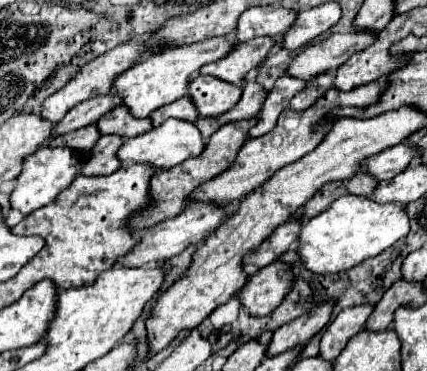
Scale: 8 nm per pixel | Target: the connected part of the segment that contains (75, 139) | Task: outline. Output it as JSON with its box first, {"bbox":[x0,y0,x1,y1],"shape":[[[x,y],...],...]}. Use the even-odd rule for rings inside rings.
{"bbox":[50,124,100,154],"shape":[[[90,124],[90,126],[86,126],[86,128],[80,128],[80,130],[74,130],[74,132],[68,132],[68,134],[64,134],[64,136],[54,138],[54,140],[50,142],[50,146],[56,148],[56,146],[62,146],[62,144],[64,144],[64,146],[68,146],[70,150],[76,150],[76,152],[84,154],[86,150],[92,150],[92,146],[96,144],[98,138],[100,138],[100,134],[98,134],[96,124]]]}

